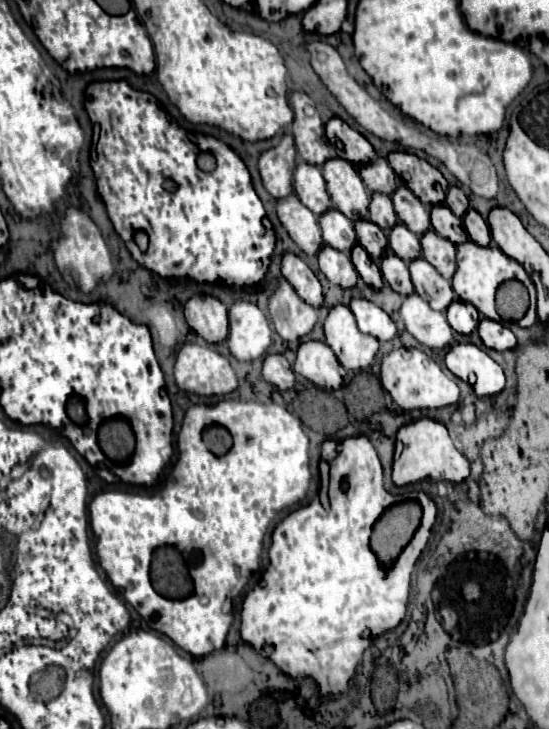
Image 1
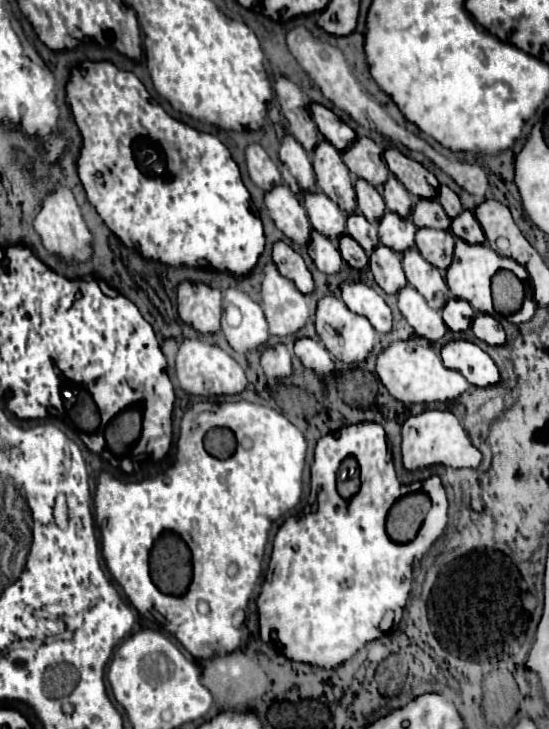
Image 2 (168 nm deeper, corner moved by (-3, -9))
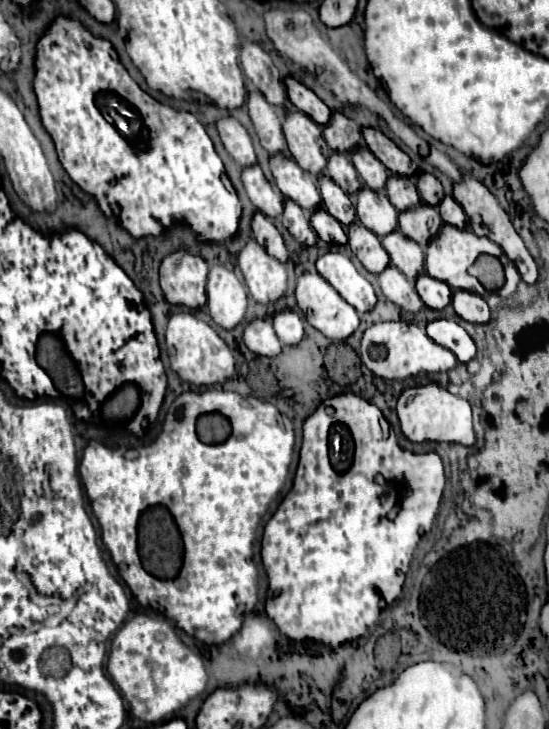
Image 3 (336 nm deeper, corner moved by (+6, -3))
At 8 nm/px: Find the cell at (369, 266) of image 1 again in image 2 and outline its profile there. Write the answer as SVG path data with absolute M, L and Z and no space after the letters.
M348 235L340 237L338 247L340 247L340 253L342 253L344 261L346 261L352 269L364 271L364 269L368 267L368 255L364 253L364 249L362 249L352 237L348 237Z

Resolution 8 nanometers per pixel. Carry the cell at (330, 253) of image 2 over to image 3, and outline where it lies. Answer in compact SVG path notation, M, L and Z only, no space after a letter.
M283 199L283 225L287 227L287 231L299 241L299 243L303 243L303 245L315 245L315 239L317 239L317 235L315 235L315 231L313 231L313 227L311 227L311 223L309 223L309 217L307 217L307 213L301 209L301 207L297 207L297 203L293 203L291 199Z

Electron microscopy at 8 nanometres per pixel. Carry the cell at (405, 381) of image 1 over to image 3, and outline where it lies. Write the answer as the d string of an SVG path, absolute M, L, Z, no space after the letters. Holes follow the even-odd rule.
M379 321L367 327L361 339L361 361L367 369L371 369L375 375L383 379L407 379L413 375L447 371L457 365L457 357L447 347L433 343L433 339L427 337L425 328L411 321ZM373 345L385 345L387 355L383 359L371 357Z

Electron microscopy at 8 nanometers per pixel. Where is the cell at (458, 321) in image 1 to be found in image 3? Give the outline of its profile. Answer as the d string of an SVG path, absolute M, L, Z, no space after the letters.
M425 273L417 275L415 279L415 289L421 301L431 307L431 309L443 309L451 303L451 289L447 283L441 283Z

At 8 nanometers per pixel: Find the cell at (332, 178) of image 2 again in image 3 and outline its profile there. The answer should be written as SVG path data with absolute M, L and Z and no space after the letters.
M289 109L283 121L283 135L287 141L287 149L295 163L319 177L319 173L327 167L329 147L323 139L321 125L317 125L309 115Z

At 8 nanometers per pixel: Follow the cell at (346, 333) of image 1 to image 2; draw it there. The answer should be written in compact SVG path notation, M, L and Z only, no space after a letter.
M322 297L318 301L318 311L316 311L316 331L320 339L324 341L326 349L344 365L358 365L368 359L368 355L374 349L374 339L376 331L368 323L368 319L352 313L342 299L336 297Z

